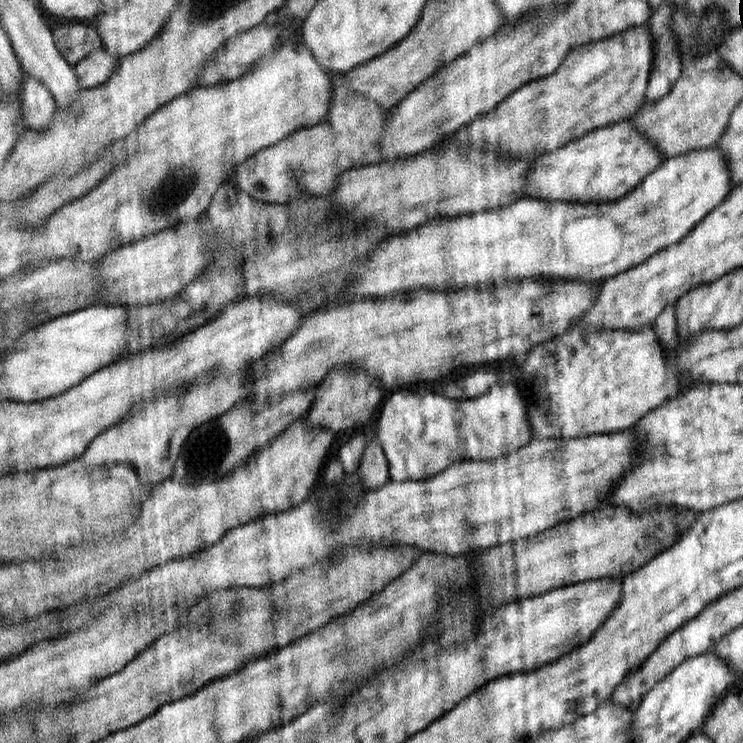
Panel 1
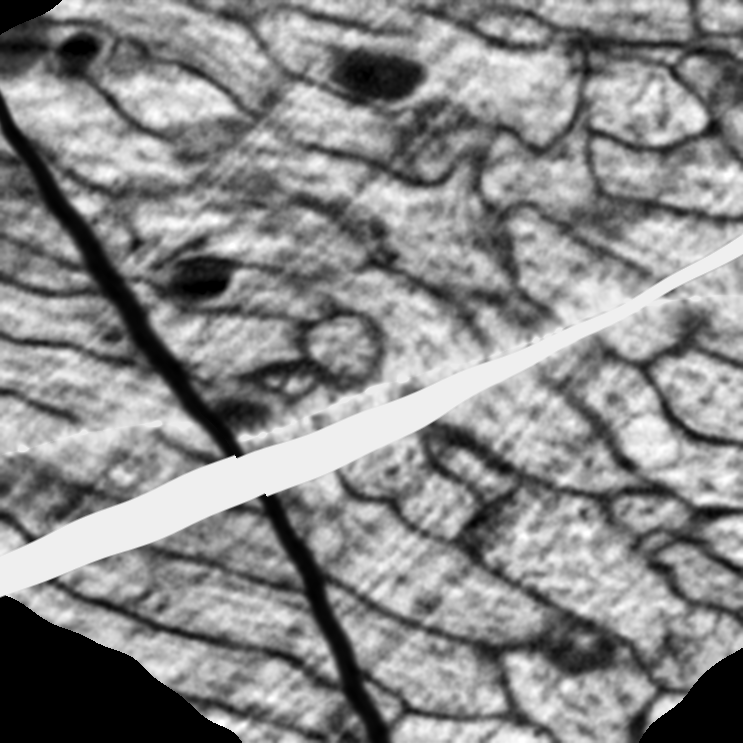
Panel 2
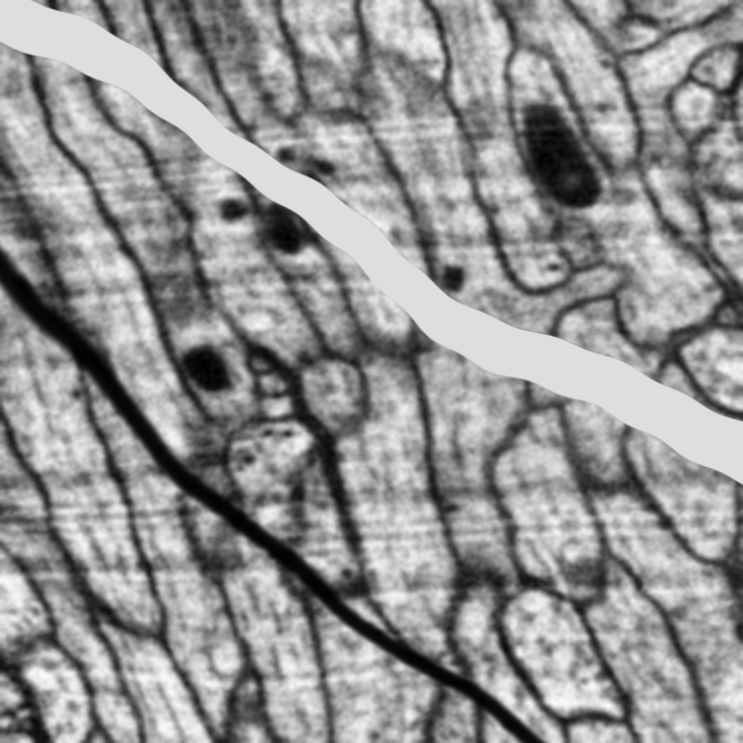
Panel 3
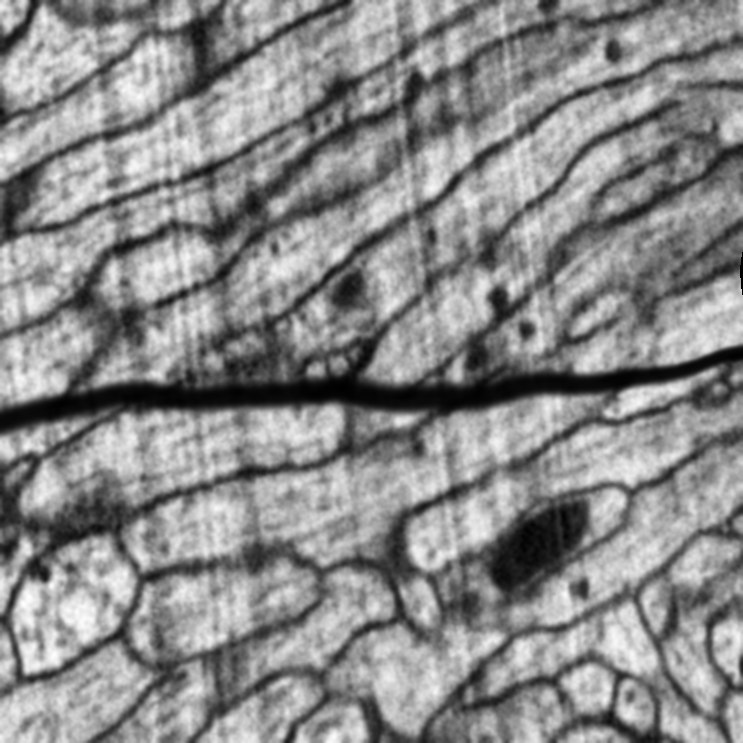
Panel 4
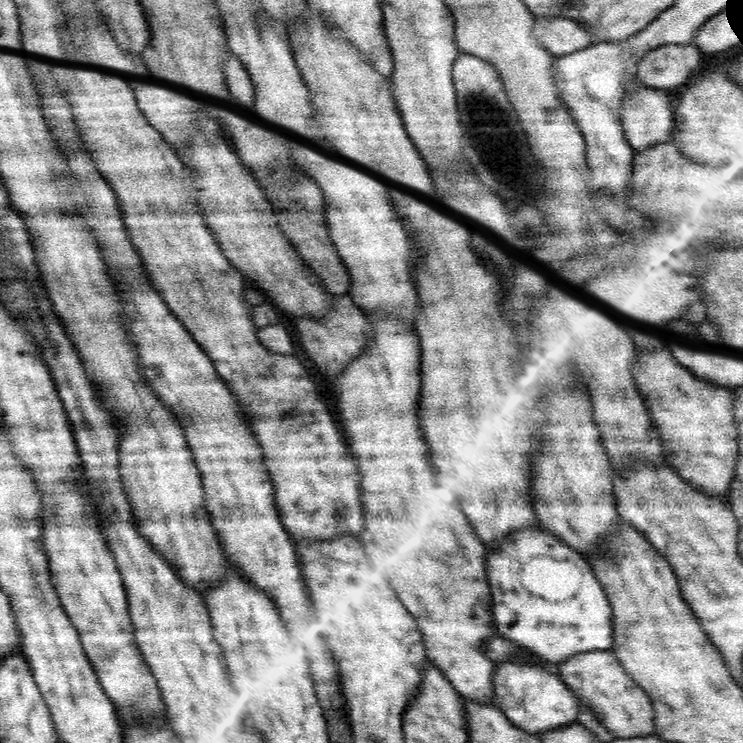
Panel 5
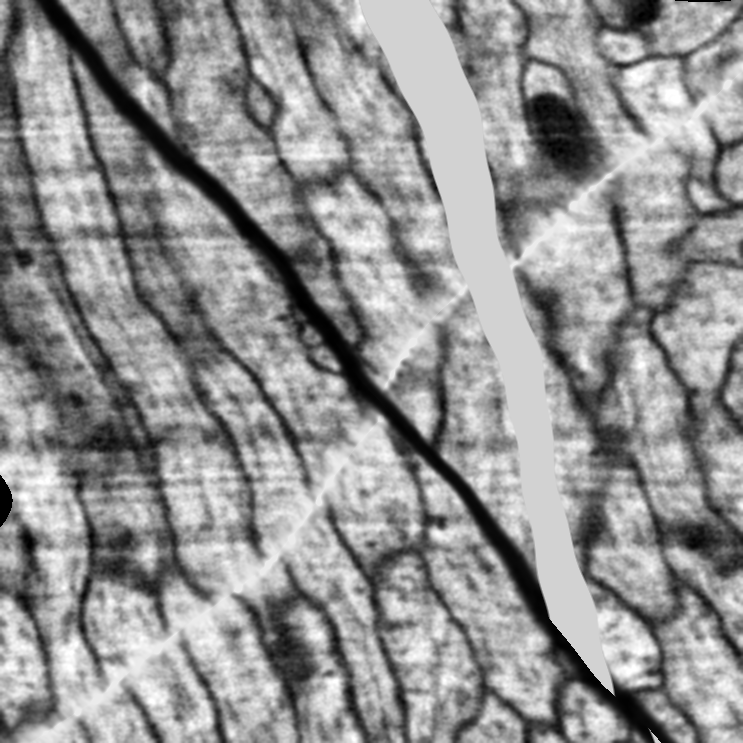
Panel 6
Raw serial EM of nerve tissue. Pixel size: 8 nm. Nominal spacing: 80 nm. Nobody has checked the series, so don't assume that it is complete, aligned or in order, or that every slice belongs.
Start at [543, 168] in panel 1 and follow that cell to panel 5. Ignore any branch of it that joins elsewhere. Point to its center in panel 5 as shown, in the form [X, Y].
[544, 597]

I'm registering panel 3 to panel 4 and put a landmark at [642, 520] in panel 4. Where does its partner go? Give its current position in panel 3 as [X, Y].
[543, 39]

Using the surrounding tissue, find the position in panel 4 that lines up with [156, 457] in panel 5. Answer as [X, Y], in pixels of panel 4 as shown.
[185, 256]

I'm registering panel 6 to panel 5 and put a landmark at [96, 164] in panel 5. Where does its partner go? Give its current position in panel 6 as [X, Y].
[139, 185]

